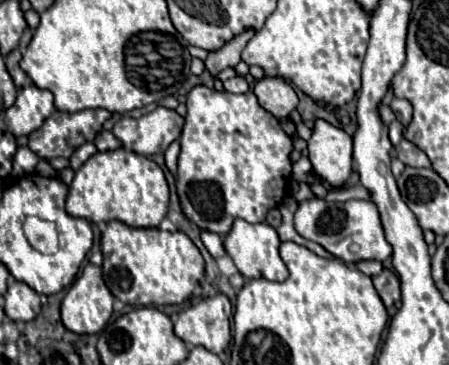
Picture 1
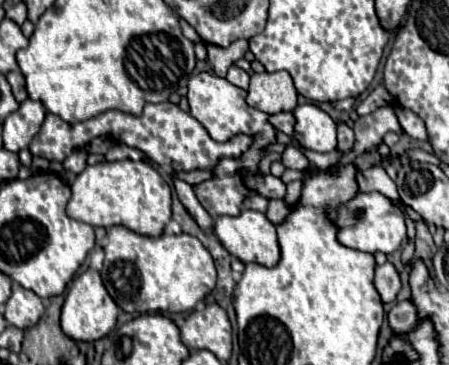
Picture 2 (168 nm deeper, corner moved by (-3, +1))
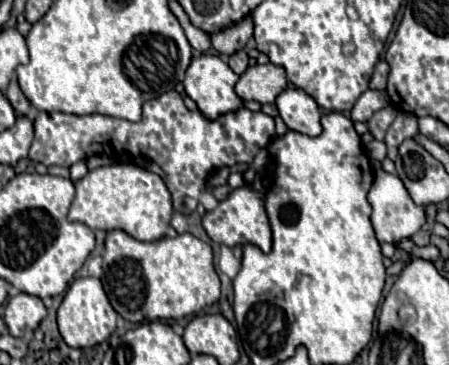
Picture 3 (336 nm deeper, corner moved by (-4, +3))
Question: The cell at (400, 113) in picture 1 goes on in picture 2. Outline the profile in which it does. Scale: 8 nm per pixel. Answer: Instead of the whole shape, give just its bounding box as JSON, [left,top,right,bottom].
[395,106,427,140]

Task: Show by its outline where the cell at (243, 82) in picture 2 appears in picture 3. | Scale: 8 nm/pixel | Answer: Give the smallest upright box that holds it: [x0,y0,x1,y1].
[226,50,248,74]

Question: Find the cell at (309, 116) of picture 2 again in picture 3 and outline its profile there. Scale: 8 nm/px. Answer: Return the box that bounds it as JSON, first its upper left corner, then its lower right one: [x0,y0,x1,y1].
[276,88,320,134]

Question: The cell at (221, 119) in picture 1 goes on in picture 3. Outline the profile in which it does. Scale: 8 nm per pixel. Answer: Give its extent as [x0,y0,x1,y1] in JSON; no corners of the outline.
[184,54,242,120]

